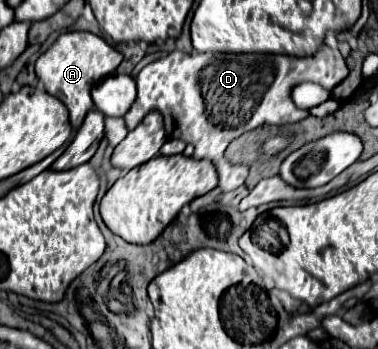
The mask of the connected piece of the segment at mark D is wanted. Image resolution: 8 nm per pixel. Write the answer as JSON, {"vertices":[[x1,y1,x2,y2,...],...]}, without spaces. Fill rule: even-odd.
{"vertices":[[326,44,316,54,306,58,286,56,286,54,184,54,176,50,140,70,140,74,136,76,138,98,132,104,130,114,126,112,124,120,128,130,132,130,150,110,158,110,168,120,172,118,178,128,178,138,182,138,188,144,194,144,196,148,194,158,208,158,214,162,220,176,218,186,222,188,222,192,228,192,244,184,250,168,246,164,236,164,236,166,230,164,224,158,226,146,240,134,250,132,264,124,284,126,284,124,300,122,302,118,308,116,308,112,300,110,294,104,290,94,292,88,298,86,302,80,312,80,312,82,320,82,326,90,332,90,338,82,342,82,342,78,346,78,346,74,348,74,348,68,340,50,330,48]]}

